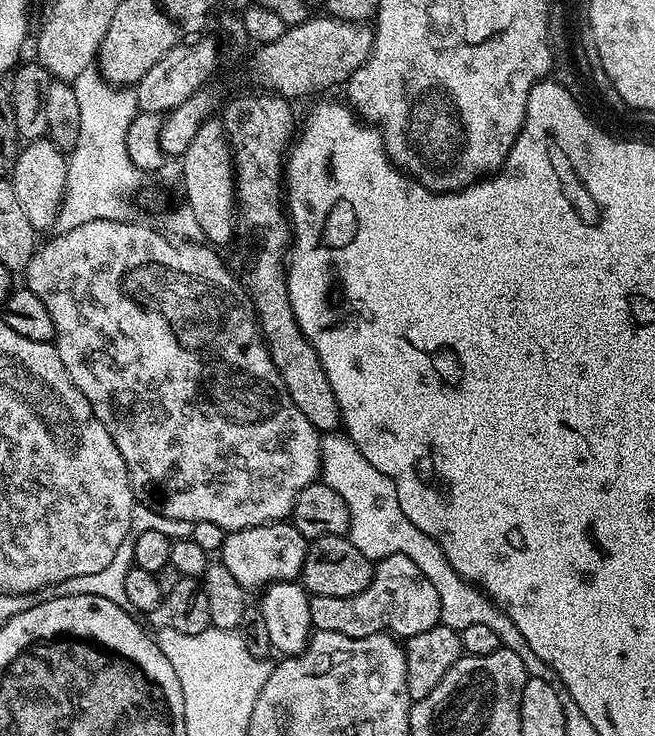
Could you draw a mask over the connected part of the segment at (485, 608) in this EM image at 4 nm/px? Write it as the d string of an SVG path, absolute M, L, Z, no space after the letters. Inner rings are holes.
M321 435L320 476L323 483L330 485L348 503L350 526L346 536L366 558L375 562L390 554L406 554L406 558L410 558L410 562L414 562L414 566L418 566L418 570L422 570L422 574L426 574L426 578L434 582L434 590L438 590L441 624L450 626L457 632L466 630L466 626L490 626L490 630L494 630L494 634L498 635L501 647L513 650L522 660L528 676L542 678L551 684L557 683L552 668L546 666L546 662L531 650L526 638L518 634L518 628L514 622L510 622L508 615L476 585L462 579L450 566L439 542L418 530L418 526L414 526L414 522L406 518L398 502L396 483L372 465L347 435Z

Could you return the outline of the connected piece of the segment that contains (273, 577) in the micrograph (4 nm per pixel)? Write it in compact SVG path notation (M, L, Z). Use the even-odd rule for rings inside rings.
M290 522L263 524L227 533L218 549L218 560L246 590L263 589L272 583L295 581L301 575L309 541Z

